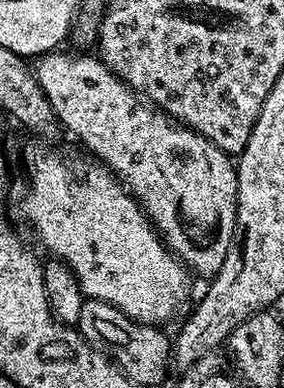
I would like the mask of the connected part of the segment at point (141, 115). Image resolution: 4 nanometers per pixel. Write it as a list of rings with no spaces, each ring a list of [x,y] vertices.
[[[49,52],[43,56],[37,57],[34,62],[34,71],[38,84],[42,88],[42,92],[46,92],[46,100],[50,100],[50,108],[54,108],[56,113],[56,121],[61,127],[64,126],[85,146],[83,149],[87,151],[93,159],[99,160],[103,165],[107,166],[121,183],[126,187],[129,194],[140,203],[144,213],[148,215],[152,225],[156,227],[159,235],[164,240],[164,245],[189,267],[193,275],[201,274],[204,280],[210,280],[222,268],[222,260],[226,260],[226,252],[232,243],[232,237],[236,231],[236,168],[233,159],[226,152],[222,152],[222,148],[218,148],[210,140],[206,140],[198,132],[194,132],[190,127],[183,125],[171,118],[162,110],[157,110],[155,106],[146,104],[145,99],[141,97],[137,91],[131,86],[127,86],[125,82],[116,74],[108,69],[105,62],[100,61],[99,57],[93,56],[91,53],[80,52],[71,58],[68,54],[60,54],[61,52]]]

